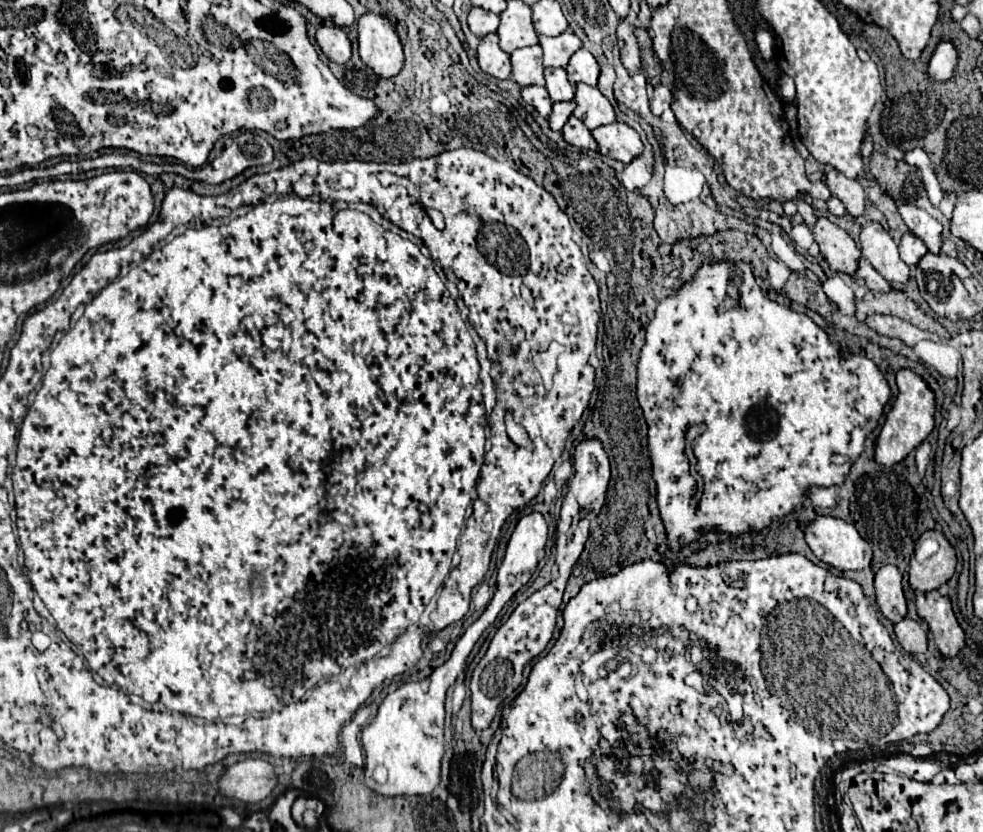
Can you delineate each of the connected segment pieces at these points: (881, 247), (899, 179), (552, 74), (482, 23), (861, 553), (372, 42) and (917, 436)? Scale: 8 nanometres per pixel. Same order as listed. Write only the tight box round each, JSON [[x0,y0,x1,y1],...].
[[860,223,910,283],[870,153,922,203],[546,69,574,101],[468,7,500,37],[804,515,872,571],[358,13,404,77],[874,369,934,465]]

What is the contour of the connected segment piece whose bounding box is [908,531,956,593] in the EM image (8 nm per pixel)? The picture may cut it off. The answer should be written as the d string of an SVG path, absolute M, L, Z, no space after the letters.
M926 531L922 537L936 539L940 549L932 557L928 557L924 563L910 563L908 583L914 591L928 593L928 591L940 589L940 585L944 585L954 575L956 553L940 531Z

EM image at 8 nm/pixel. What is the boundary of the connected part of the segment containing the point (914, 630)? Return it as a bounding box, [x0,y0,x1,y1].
[894,617,926,655]

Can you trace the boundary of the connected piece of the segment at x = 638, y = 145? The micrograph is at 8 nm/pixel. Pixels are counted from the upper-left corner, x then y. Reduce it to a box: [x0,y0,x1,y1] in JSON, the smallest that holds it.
[592,123,642,163]

